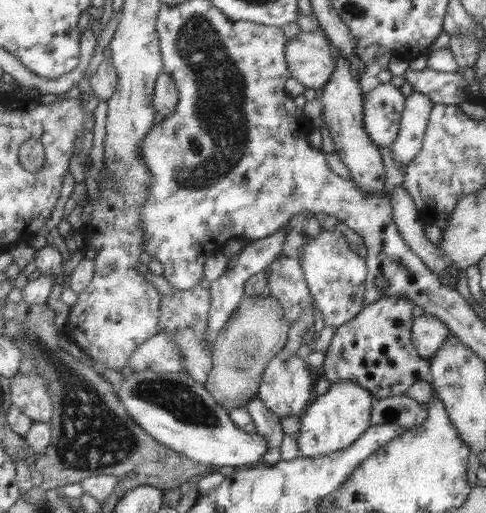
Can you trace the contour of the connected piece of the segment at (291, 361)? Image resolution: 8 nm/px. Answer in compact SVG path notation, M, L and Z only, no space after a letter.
M284 349L266 367L258 396L278 418L301 417L314 401L315 377L304 360L300 359L296 353Z

